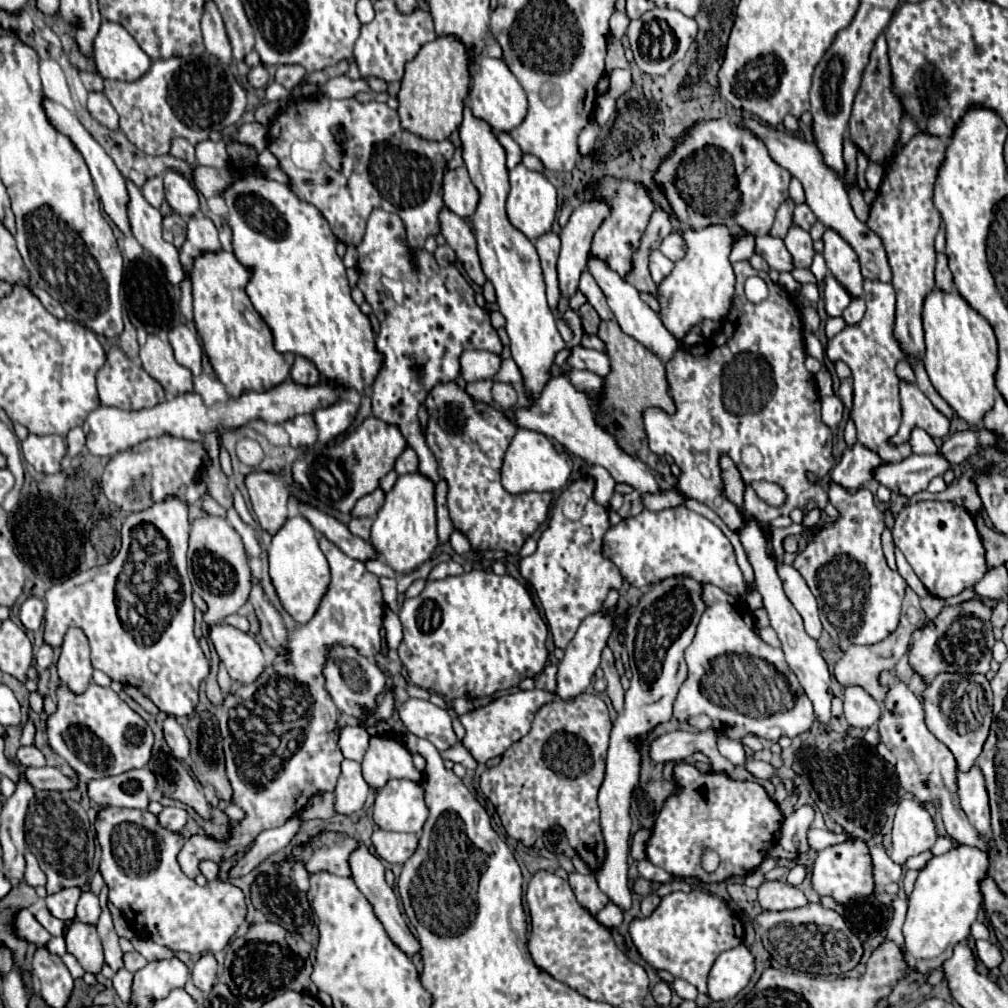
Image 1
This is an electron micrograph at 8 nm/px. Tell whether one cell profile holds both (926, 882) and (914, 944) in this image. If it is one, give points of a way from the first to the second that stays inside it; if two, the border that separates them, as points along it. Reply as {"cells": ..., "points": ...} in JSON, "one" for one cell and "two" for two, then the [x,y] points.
{"cells":"one","points":[[920,913]]}

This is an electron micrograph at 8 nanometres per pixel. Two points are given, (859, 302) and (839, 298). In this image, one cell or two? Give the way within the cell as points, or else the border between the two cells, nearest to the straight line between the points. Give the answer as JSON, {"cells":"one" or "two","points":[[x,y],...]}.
{"cells":"two","points":[[842,316],[843,311],[849,306],[849,303],[854,298]]}

